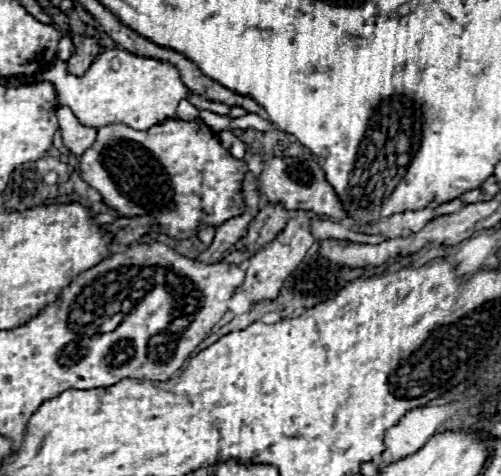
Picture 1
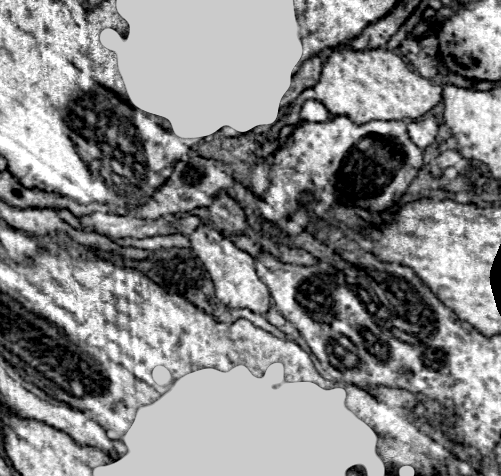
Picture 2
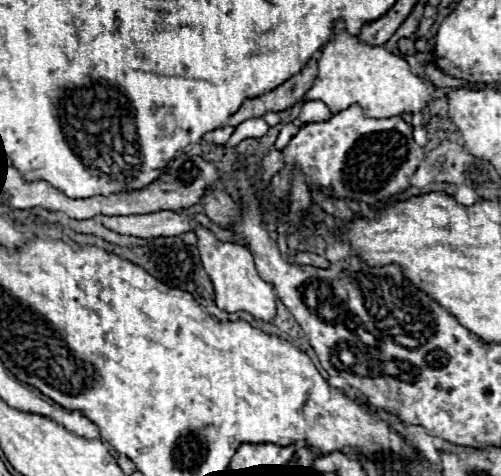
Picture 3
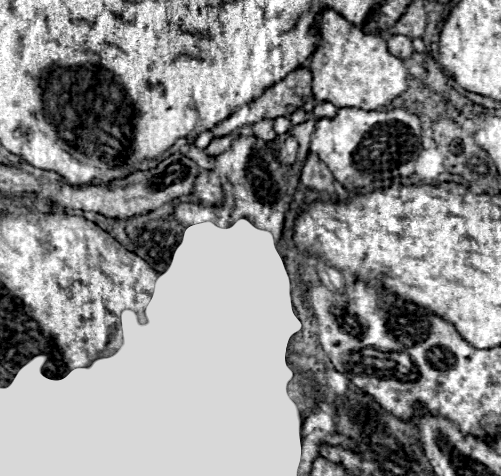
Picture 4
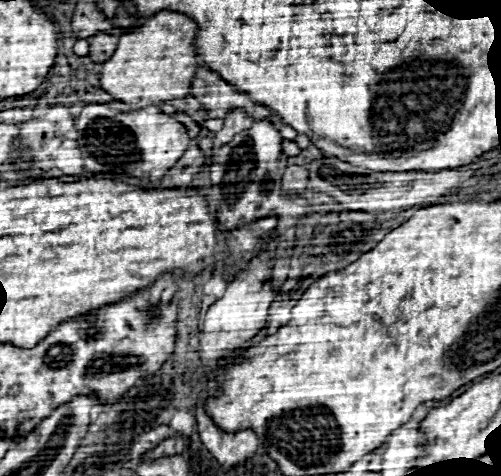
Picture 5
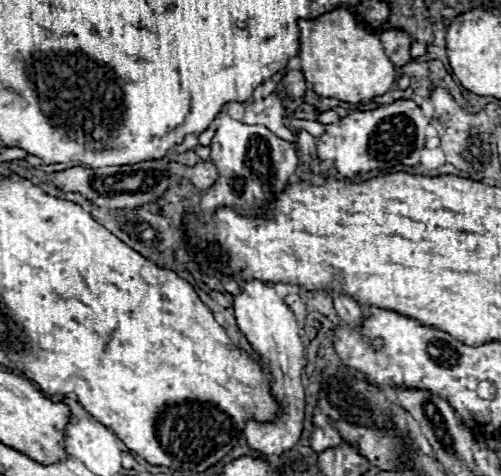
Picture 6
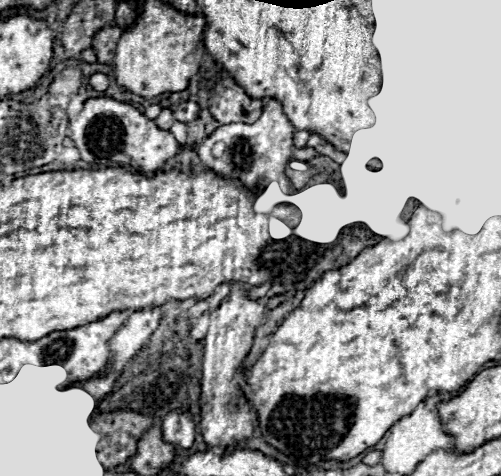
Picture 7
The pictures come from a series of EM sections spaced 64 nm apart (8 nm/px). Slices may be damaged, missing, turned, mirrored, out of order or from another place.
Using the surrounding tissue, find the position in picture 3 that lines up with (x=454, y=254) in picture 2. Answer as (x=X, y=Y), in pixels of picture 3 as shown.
(x=454, y=254)

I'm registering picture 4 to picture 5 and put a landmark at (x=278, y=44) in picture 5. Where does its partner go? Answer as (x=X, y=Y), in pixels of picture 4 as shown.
(x=222, y=44)

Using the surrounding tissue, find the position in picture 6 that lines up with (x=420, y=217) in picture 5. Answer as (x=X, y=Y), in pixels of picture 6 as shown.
(x=80, y=217)

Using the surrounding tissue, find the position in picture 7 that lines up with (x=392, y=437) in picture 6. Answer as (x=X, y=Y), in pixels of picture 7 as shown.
(x=108, y=437)

